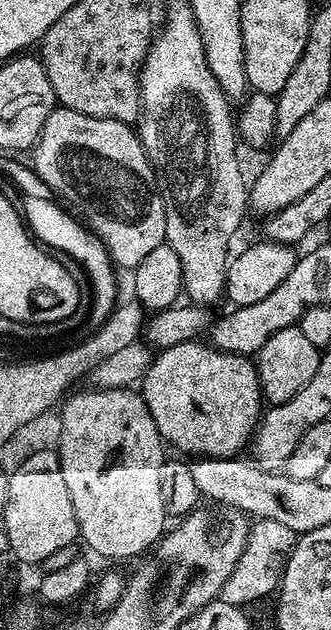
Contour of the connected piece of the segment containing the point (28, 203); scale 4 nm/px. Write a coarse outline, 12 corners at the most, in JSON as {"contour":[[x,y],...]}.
{"contour":[[23,200],[40,243],[81,263],[93,328],[112,316],[117,268],[104,242],[59,202]]}

